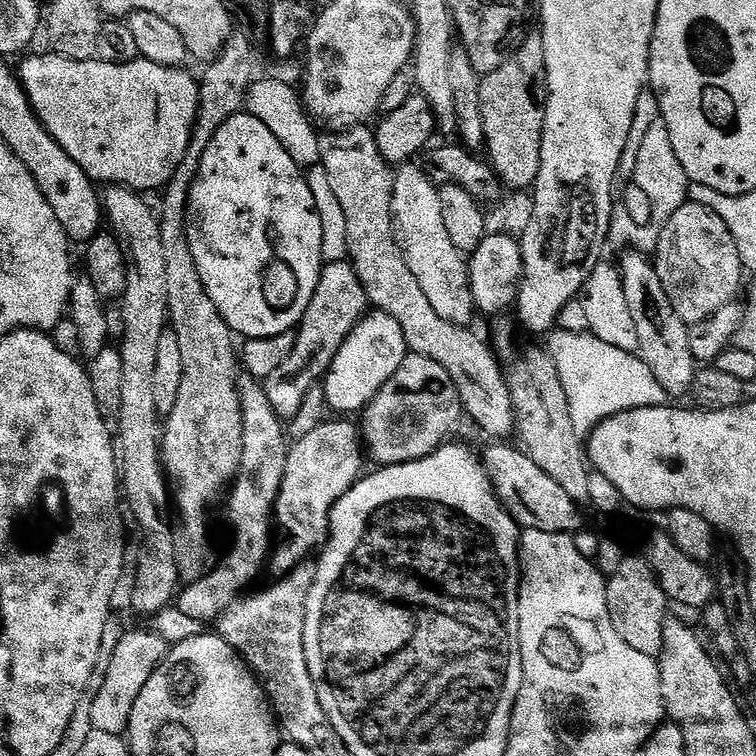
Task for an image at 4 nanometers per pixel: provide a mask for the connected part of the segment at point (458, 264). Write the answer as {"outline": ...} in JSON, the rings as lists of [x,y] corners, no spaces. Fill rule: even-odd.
{"outline":[[[401,167],[393,182],[392,227],[396,230],[396,240],[404,253],[406,266],[422,286],[435,313],[446,322],[468,328],[472,315],[478,312],[471,292],[469,261],[465,253],[459,252],[454,242],[450,242],[450,233],[442,219],[440,188],[425,174],[423,167],[412,167]]]}

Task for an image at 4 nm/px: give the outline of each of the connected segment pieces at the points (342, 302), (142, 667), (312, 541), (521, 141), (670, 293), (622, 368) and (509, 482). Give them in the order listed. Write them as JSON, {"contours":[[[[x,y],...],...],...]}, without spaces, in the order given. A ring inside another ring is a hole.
{"contours":[[[[325,263],[320,269],[314,298],[306,314],[300,319],[296,332],[296,345],[290,358],[286,358],[286,362],[282,362],[280,369],[269,376],[264,384],[266,394],[274,410],[280,415],[281,421],[289,422],[288,420],[294,419],[299,414],[299,406],[292,404],[296,396],[306,395],[315,384],[317,387],[318,382],[323,381],[328,375],[328,369],[331,368],[338,350],[342,350],[346,338],[355,330],[358,322],[364,319],[369,308],[367,292],[351,263]]],[[[148,630],[148,632],[125,631],[113,657],[110,658],[110,664],[106,670],[106,680],[91,709],[91,721],[95,731],[115,736],[124,736],[127,733],[134,702],[138,702],[138,694],[142,694],[142,686],[146,686],[146,682],[150,682],[150,674],[154,674],[154,670],[165,660],[169,651],[168,643],[154,630]]],[[[332,418],[325,424],[317,426],[313,432],[308,432],[300,441],[293,443],[288,449],[288,461],[284,467],[284,477],[280,483],[280,495],[276,498],[274,509],[275,519],[278,521],[278,528],[284,531],[284,537],[280,545],[273,547],[270,552],[270,564],[272,560],[273,577],[283,578],[305,563],[304,560],[312,551],[323,549],[328,542],[330,521],[332,513],[338,501],[361,479],[360,471],[366,464],[366,449],[362,439],[362,432],[356,428],[348,418]]],[[[528,36],[512,57],[500,63],[480,82],[482,90],[482,126],[486,156],[505,189],[531,189],[542,162],[544,103],[548,100],[548,75],[544,37]]],[[[689,202],[681,204],[680,209],[667,217],[664,229],[660,232],[660,241],[656,244],[654,263],[658,278],[662,278],[662,290],[666,290],[666,298],[670,298],[670,306],[689,326],[709,320],[722,306],[733,303],[737,299],[736,291],[740,288],[740,275],[745,275],[745,268],[740,262],[738,247],[730,230],[722,222],[718,214],[711,212],[706,206]]],[[[556,330],[547,337],[547,340],[547,351],[556,364],[562,387],[566,392],[566,401],[569,402],[571,421],[581,438],[591,436],[592,431],[603,420],[608,420],[612,416],[639,408],[662,408],[669,403],[670,397],[666,394],[666,390],[658,386],[658,378],[650,374],[650,366],[646,366],[646,362],[640,359],[639,355],[618,350],[618,346],[610,346],[602,342],[602,338],[592,335],[591,332],[568,333]]],[[[508,442],[489,444],[489,448],[482,452],[484,466],[496,488],[496,495],[504,503],[504,509],[514,517],[521,529],[575,534],[585,527],[580,517],[581,505],[570,498],[537,462],[532,461],[527,452],[519,447],[511,448]]]]}

